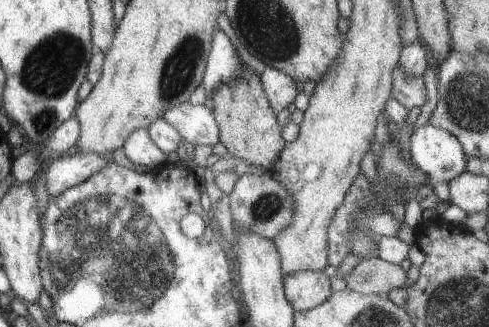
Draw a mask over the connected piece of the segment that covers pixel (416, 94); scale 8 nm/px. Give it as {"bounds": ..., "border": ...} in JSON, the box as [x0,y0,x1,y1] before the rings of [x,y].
{"bounds":[392,66,427,110],"border":[[[397,66],[393,70],[392,95],[407,110],[411,110],[415,106],[421,108],[427,99],[427,88],[423,77],[407,78],[403,68]]]}

